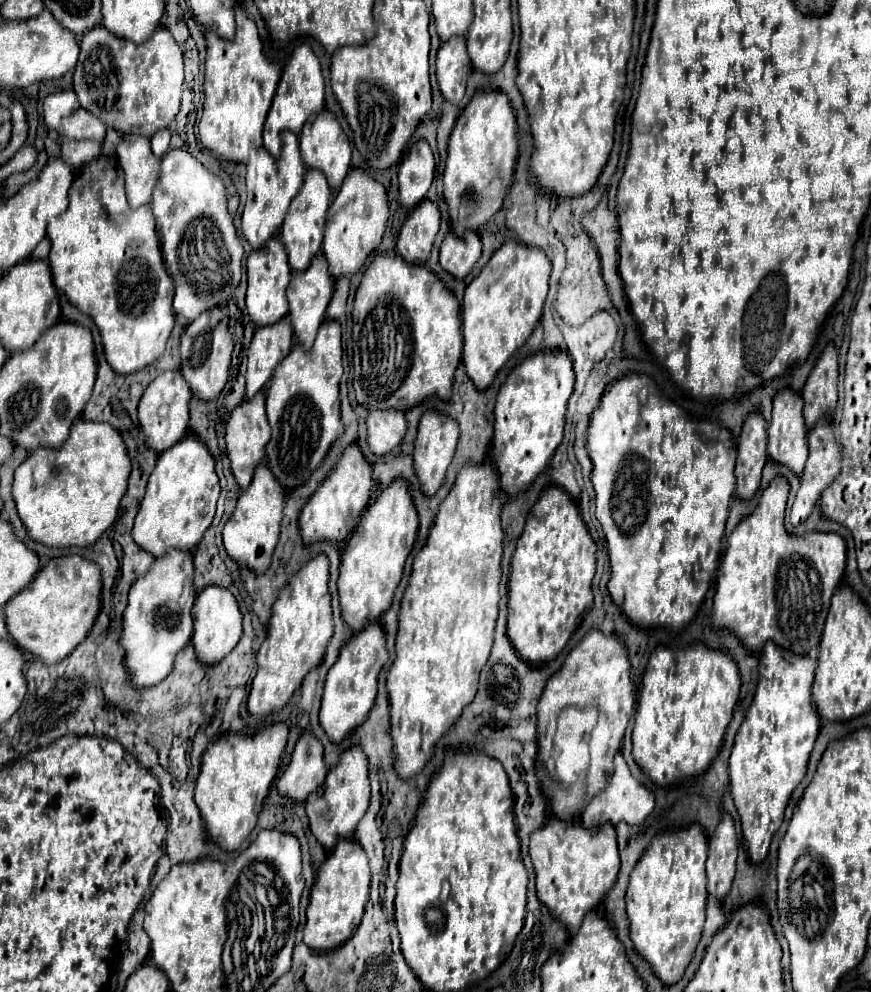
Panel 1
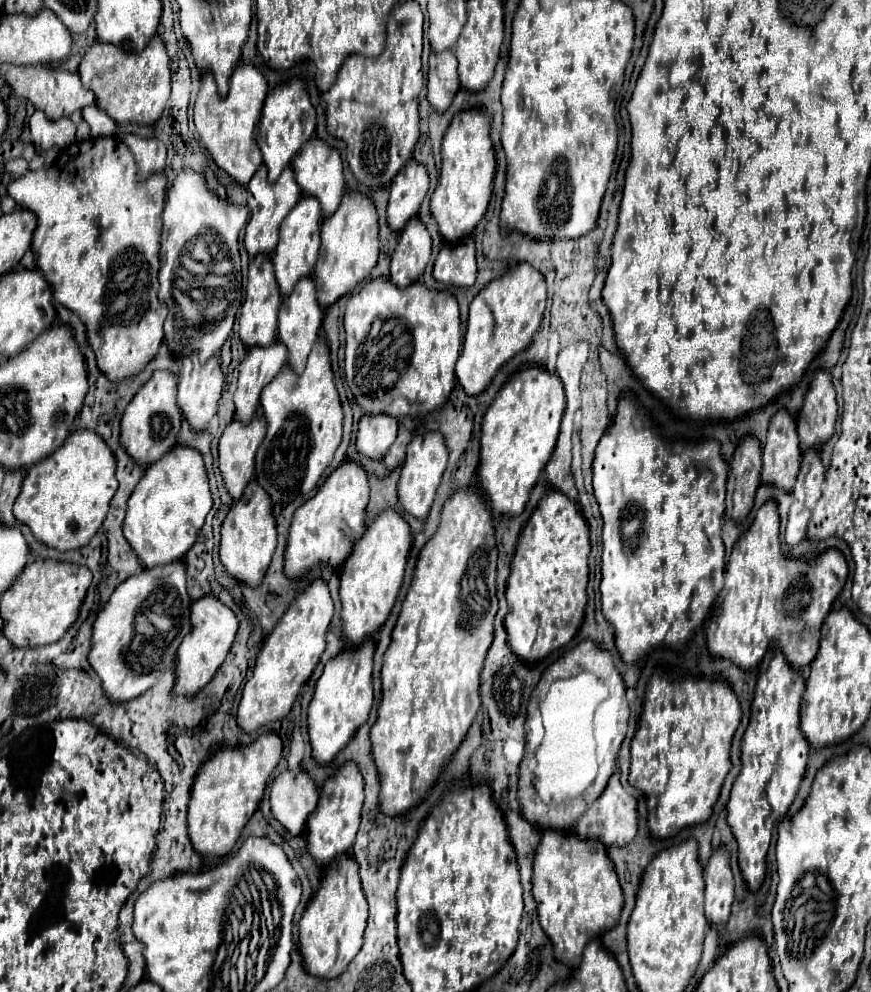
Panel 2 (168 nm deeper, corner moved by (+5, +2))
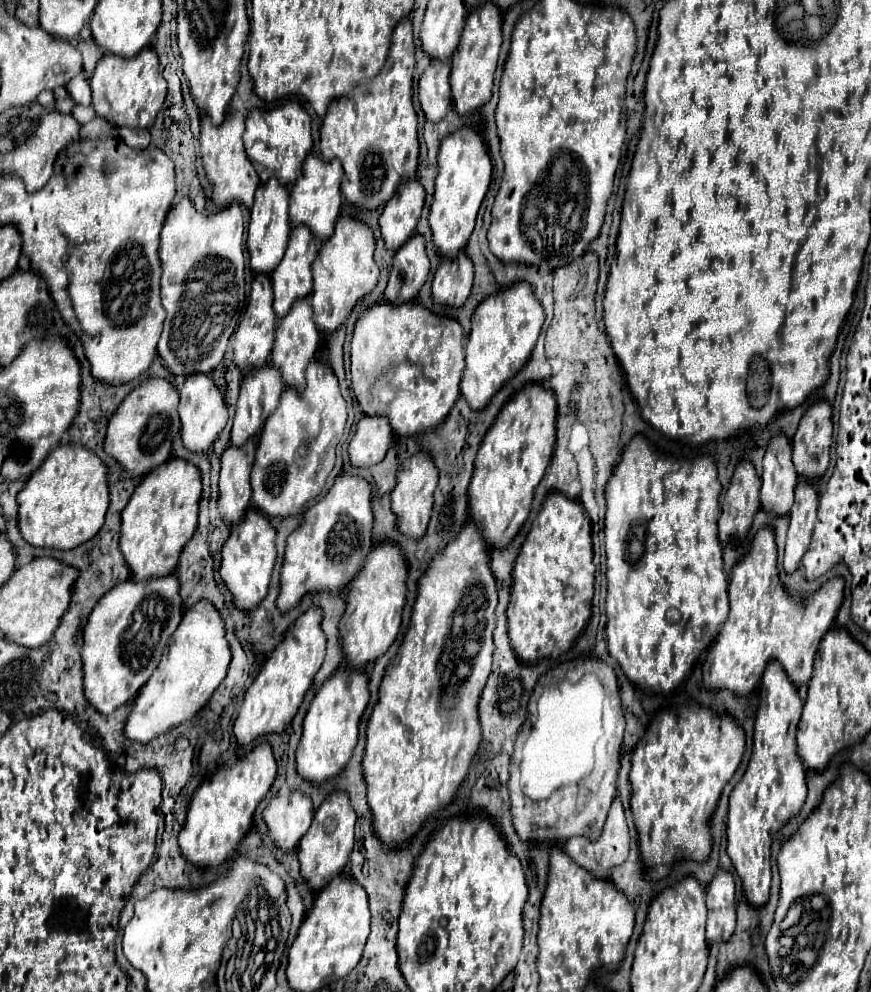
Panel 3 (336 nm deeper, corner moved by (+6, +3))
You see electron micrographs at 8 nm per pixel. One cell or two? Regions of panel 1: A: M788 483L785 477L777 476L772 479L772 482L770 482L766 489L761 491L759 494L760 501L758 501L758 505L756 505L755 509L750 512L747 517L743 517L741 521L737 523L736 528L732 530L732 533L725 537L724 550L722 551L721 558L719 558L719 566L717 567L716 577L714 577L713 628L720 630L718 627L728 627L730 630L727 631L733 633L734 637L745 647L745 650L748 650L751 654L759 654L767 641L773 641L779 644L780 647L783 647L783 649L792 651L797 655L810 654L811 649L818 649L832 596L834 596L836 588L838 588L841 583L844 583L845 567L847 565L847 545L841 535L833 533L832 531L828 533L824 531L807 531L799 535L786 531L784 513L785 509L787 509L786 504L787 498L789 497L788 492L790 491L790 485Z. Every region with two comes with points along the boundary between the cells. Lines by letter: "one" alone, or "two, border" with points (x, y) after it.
A: one

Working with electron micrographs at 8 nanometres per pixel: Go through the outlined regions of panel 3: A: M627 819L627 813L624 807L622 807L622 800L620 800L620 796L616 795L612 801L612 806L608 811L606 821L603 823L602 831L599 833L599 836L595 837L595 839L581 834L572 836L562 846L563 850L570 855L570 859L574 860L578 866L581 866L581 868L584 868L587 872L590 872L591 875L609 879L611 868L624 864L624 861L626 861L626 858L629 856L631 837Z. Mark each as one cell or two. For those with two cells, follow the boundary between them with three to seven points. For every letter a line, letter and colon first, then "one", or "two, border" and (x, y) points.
A: one

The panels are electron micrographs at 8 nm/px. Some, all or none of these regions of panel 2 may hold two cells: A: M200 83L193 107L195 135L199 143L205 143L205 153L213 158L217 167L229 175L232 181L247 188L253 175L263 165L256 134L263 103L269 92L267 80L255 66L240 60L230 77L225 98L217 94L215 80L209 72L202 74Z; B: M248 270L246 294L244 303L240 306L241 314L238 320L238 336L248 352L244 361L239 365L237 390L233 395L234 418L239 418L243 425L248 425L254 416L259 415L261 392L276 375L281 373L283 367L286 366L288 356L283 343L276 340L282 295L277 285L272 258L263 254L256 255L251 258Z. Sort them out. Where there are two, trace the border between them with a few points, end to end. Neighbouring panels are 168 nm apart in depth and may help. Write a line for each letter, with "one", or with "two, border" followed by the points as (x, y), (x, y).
A: one
B: two, border (276, 340), (266, 346), (253, 346), (248, 350)

